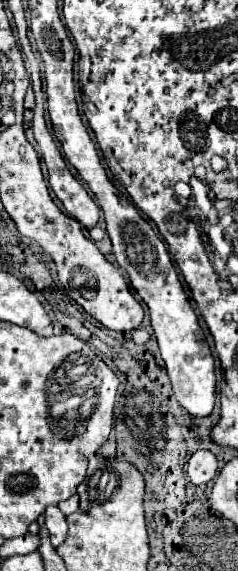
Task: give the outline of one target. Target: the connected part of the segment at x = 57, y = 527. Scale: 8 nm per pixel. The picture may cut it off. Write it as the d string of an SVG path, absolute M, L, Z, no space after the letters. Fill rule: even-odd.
M48 506L46 512L46 528L50 532L50 540L54 546L62 544L64 538L66 538L66 532L68 532L68 524L66 524L66 516L56 508L56 506Z

